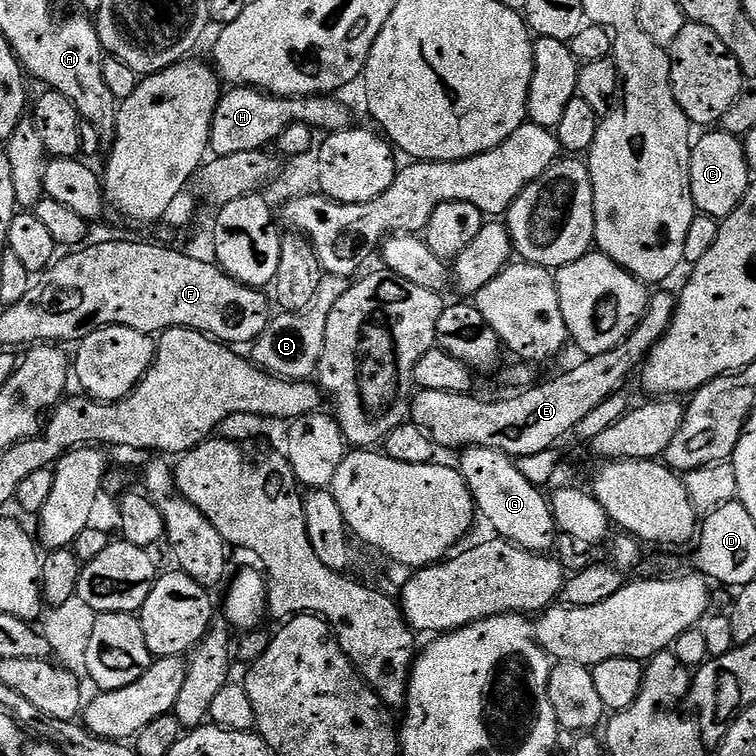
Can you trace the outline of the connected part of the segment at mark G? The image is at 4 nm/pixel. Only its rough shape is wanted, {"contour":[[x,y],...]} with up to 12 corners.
{"contour":[[465,448],[458,467],[497,537],[547,553],[547,495],[502,450]]}

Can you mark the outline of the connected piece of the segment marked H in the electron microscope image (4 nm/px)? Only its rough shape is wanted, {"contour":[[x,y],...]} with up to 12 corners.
{"contour":[[232,86],[214,110],[216,156],[267,149],[294,122],[353,123],[331,95],[293,98]]}

